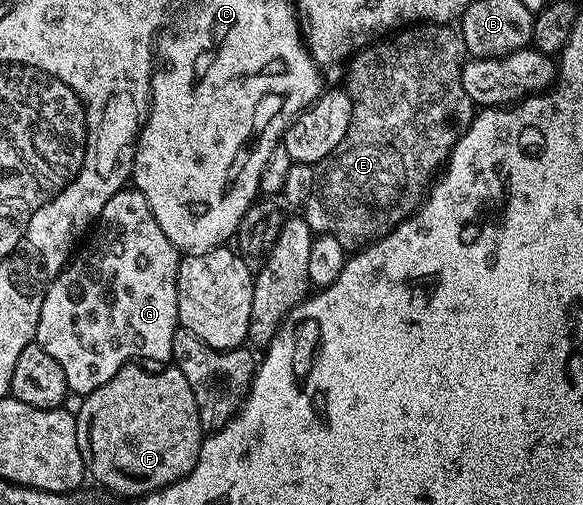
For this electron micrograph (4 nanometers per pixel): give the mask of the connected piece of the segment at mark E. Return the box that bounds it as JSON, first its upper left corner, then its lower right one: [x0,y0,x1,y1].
[302,26,465,250]

